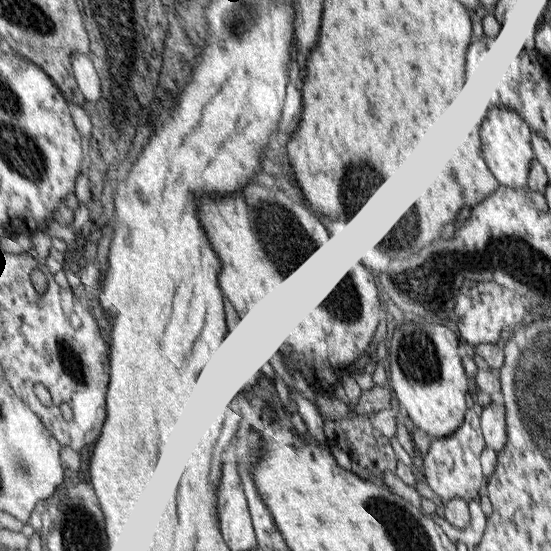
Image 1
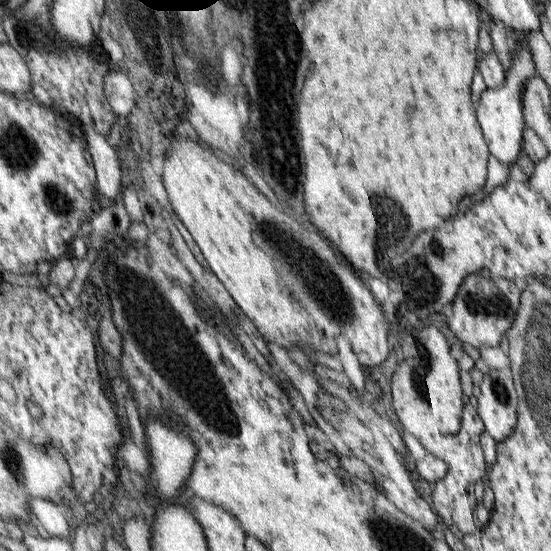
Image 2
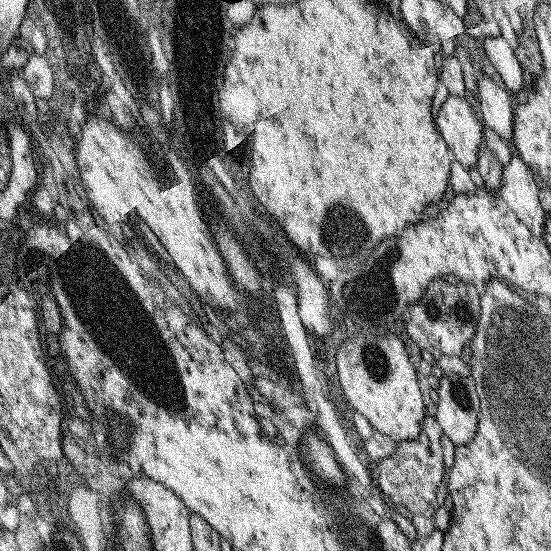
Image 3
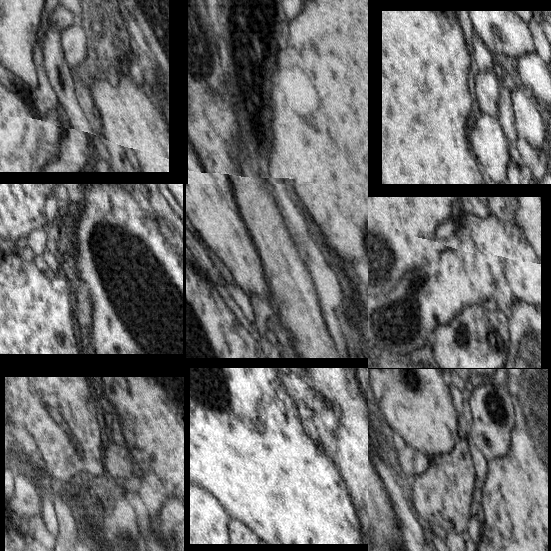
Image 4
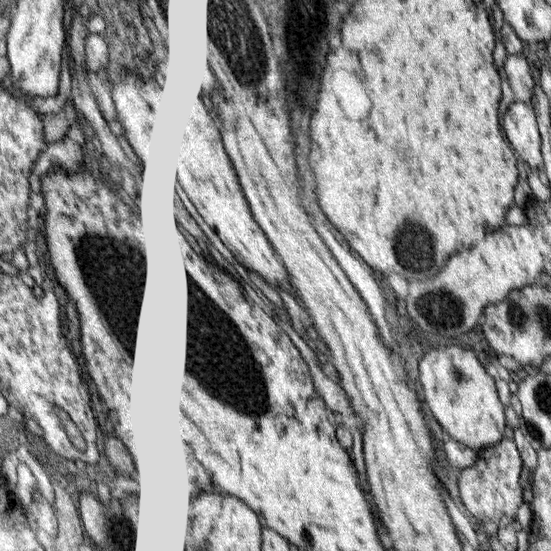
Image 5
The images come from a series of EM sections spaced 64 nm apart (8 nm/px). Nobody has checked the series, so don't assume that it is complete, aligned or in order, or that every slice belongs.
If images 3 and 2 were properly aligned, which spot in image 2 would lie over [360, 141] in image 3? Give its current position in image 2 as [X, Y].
[402, 139]

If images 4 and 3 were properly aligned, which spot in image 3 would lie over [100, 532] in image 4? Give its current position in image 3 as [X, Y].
[64, 523]

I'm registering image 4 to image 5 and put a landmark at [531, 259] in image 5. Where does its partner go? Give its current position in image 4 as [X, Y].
[487, 285]

